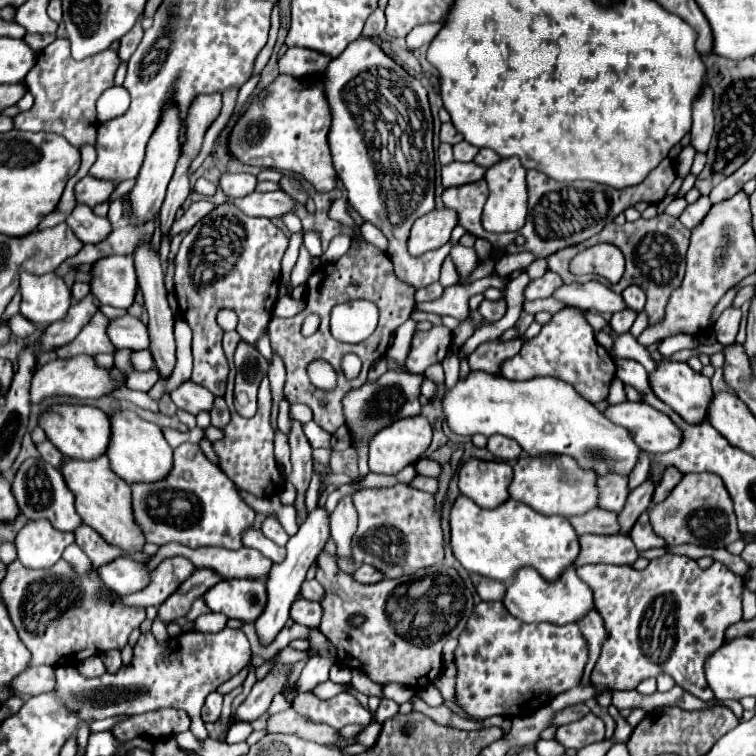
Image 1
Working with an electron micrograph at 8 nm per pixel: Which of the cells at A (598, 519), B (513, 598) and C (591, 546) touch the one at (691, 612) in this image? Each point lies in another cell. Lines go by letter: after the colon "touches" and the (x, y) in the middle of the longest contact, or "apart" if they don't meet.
A: apart
B: touches (587, 585)
C: touches (603, 563)

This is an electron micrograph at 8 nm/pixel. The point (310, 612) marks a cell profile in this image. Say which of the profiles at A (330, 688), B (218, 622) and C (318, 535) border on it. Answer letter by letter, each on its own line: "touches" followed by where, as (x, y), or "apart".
A: apart
B: apart
C: touches (290, 608)

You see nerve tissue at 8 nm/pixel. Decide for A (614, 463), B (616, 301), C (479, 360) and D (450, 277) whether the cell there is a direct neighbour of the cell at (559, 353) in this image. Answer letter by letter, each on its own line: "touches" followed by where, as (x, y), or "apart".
A: touches (553, 377)
B: touches (578, 307)
C: touches (510, 357)
D: apart

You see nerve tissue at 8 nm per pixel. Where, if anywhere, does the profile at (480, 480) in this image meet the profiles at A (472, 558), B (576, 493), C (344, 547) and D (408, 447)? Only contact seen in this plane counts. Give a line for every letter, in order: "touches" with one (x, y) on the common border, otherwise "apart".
A: touches (479, 505)
B: touches (511, 482)
C: apart
D: apart

